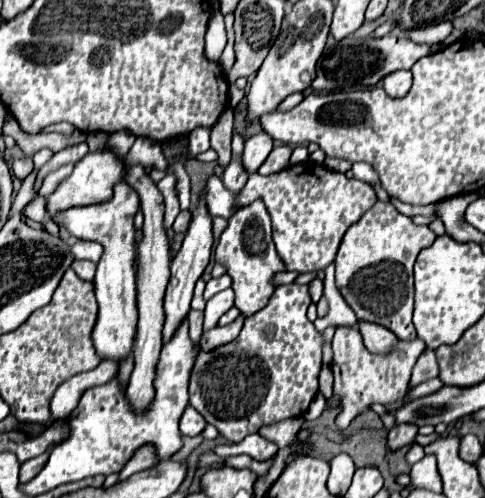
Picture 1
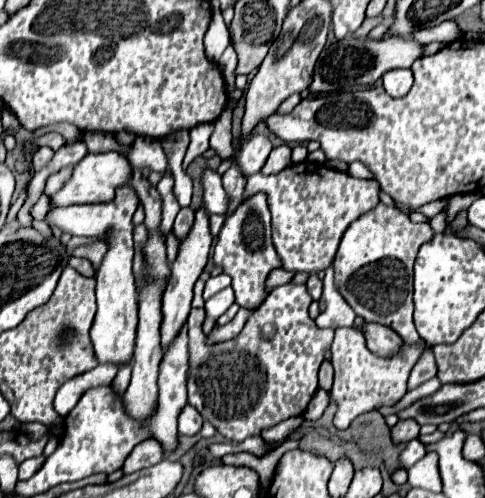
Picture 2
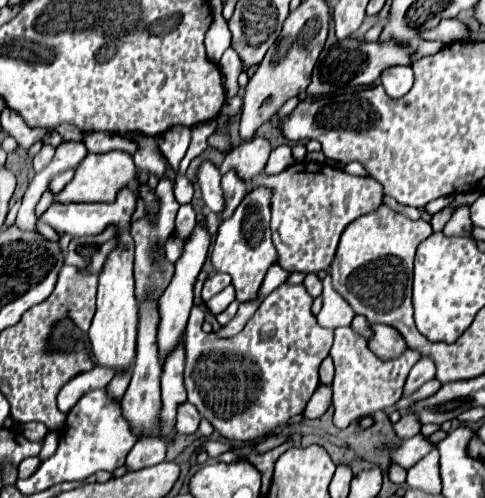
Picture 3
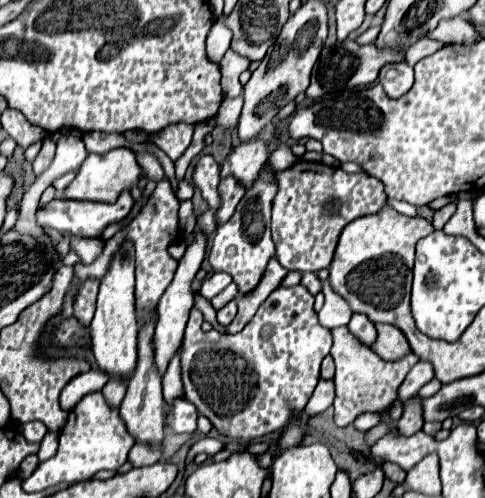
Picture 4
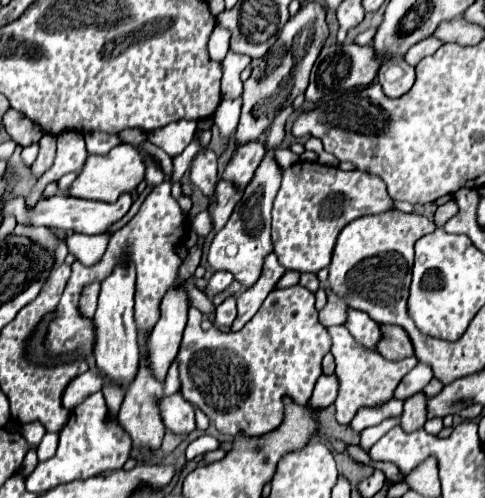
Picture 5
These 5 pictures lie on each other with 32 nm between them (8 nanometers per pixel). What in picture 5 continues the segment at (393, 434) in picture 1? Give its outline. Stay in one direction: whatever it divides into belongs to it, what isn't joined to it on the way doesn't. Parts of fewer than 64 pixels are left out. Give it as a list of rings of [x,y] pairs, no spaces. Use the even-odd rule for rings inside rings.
[[[418,392],[416,396],[412,396],[404,402],[400,428],[404,432],[414,432],[414,430],[422,428],[424,422],[426,422],[426,396],[422,392]]]

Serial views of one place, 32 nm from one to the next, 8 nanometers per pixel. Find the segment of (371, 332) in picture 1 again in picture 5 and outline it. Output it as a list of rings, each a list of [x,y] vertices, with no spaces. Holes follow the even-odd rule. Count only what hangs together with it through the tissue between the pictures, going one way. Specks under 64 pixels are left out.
[[[380,324],[380,344],[376,346],[376,352],[380,352],[386,360],[402,360],[414,354],[412,342],[408,340],[408,334],[400,326],[392,324]]]

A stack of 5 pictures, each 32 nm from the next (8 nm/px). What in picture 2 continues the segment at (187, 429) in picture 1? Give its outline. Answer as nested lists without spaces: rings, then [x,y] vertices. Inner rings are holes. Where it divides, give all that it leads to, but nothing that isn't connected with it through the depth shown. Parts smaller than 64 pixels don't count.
[[[190,404],[184,408],[184,412],[180,414],[180,420],[178,420],[178,430],[180,434],[186,434],[186,436],[194,436],[196,432],[200,432],[204,424],[204,418],[196,412],[196,408],[192,408]]]

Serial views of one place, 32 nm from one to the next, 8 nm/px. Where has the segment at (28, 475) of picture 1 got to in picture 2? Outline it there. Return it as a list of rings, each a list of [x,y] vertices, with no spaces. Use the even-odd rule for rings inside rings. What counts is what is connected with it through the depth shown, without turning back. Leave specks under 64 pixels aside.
[[[38,456],[38,458],[24,460],[24,462],[20,464],[20,480],[32,478],[32,476],[38,472],[38,468],[44,464],[44,460],[46,460],[46,456]]]

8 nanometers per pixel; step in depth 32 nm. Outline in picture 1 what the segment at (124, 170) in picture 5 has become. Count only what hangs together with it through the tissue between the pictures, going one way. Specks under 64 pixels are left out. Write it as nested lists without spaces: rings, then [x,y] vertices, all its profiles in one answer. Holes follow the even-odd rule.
[[[90,152],[80,162],[76,162],[74,172],[68,178],[64,178],[50,196],[46,196],[46,212],[58,224],[62,240],[67,241],[70,233],[58,222],[58,218],[56,218],[58,212],[64,212],[74,206],[90,206],[90,204],[98,204],[100,200],[108,200],[112,196],[114,184],[122,180],[122,170],[124,170],[122,160],[112,160],[112,156],[108,156],[106,152]]]

